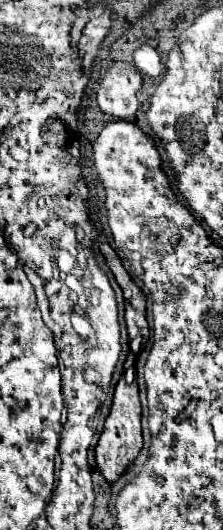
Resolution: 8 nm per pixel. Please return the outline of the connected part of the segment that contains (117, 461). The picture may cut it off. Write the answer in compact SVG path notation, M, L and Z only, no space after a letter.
M124 378L118 382L114 392L114 402L110 416L106 418L104 432L96 446L96 468L106 478L106 482L116 482L120 474L124 474L132 462L136 460L138 452L142 450L142 430L140 430L140 400L138 400L138 386L126 384Z

